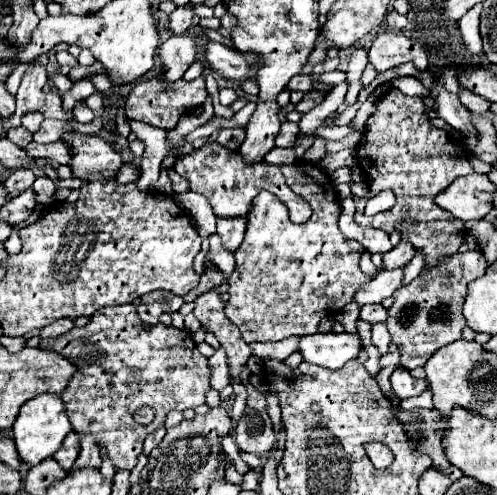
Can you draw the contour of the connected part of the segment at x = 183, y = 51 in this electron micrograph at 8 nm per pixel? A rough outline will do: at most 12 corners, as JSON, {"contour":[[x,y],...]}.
{"contour":[[193,32],[173,34],[159,50],[167,80],[179,80],[197,56]]}

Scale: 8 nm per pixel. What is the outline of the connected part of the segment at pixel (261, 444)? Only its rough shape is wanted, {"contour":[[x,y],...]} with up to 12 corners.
{"contour":[[247,382],[237,448],[265,456],[275,446],[265,394]]}

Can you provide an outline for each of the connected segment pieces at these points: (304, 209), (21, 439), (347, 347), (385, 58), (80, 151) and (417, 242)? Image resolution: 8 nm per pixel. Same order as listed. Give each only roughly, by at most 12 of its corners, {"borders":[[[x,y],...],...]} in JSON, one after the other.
{"borders":[[[217,142],[181,156],[173,170],[203,194],[217,218],[243,216],[261,190],[289,208],[311,206],[291,192],[279,166],[249,166]],[[57,394],[21,406],[13,424],[29,466],[53,456],[71,428]],[[359,334],[301,336],[303,360],[339,370],[363,350]],[[395,32],[379,34],[369,62],[385,72],[405,62],[427,70],[425,48]],[[65,134],[71,170],[83,180],[111,180],[119,152],[99,136]],[[391,88],[357,160],[391,210],[369,226],[427,254],[459,250],[465,224],[433,198],[473,172],[423,98]]]}

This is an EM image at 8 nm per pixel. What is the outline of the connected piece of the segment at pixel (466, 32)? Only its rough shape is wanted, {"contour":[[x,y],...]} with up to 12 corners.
{"contour":[[481,4],[467,10],[459,28],[473,54],[481,54],[479,12]]}

